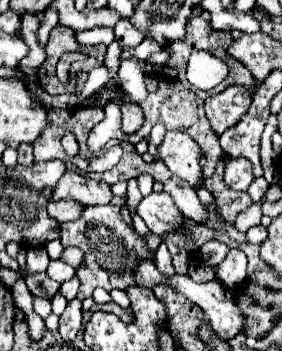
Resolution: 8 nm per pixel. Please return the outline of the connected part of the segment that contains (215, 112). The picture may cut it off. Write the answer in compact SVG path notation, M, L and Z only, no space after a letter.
M257 84L253 90L245 86L229 86L223 92L205 98L207 118L217 134L223 134L229 126L241 120L241 116L249 110L255 90L257 90Z

